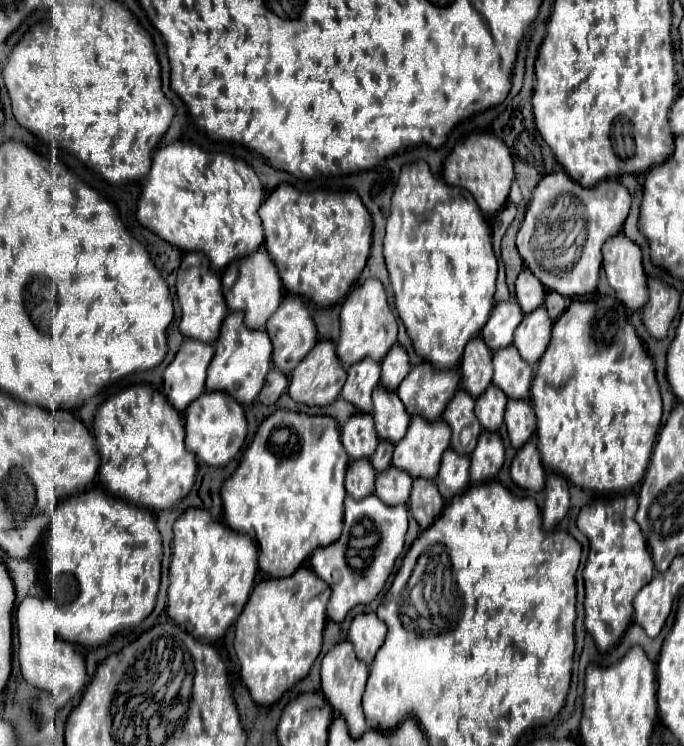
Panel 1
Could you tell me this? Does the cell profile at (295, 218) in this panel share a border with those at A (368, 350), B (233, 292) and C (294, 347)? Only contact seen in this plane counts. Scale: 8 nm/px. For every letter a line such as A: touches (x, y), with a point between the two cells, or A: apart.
A: touches (349, 292)
B: touches (274, 267)
C: touches (298, 296)

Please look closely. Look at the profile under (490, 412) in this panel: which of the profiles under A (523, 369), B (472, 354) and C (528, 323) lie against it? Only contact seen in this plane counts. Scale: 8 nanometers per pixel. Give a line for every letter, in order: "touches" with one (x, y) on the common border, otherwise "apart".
A: touches (500, 390)
B: touches (484, 391)
C: apart

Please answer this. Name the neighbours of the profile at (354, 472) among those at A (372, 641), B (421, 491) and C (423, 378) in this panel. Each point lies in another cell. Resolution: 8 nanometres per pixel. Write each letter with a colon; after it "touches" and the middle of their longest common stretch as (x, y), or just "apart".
A: apart
B: apart
C: apart

